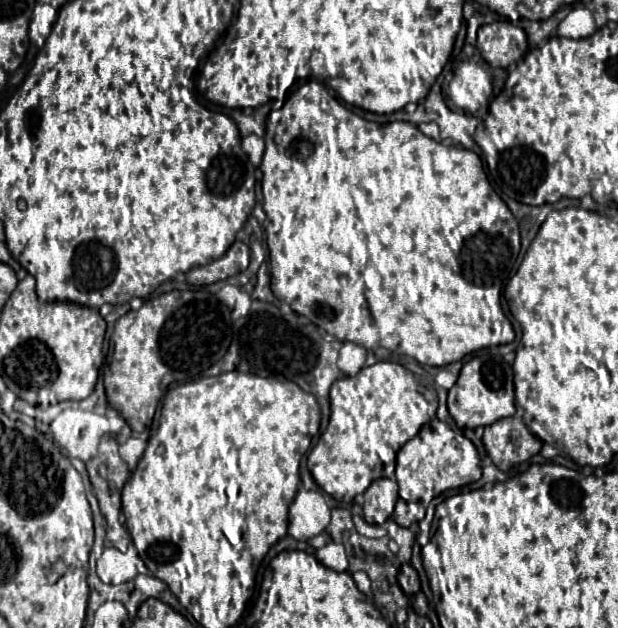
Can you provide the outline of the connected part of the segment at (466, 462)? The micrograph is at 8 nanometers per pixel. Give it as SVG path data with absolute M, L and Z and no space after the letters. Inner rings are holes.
M441 420L427 422L415 438L411 438L397 452L397 468L395 468L399 496L405 502L417 502L427 506L435 496L449 488L459 488L481 478L481 460L471 440L467 440L461 432L453 432Z

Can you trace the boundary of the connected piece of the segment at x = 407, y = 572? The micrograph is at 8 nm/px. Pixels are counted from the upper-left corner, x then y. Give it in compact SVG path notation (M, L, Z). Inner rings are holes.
M405 563L400 567L397 580L403 592L408 596L420 591L418 574L410 563Z

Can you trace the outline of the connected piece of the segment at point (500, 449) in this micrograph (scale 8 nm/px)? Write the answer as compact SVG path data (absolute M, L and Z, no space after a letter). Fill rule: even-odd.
M503 418L485 428L483 444L487 448L493 464L507 472L511 466L527 462L531 456L539 454L543 442L527 430L521 418Z

